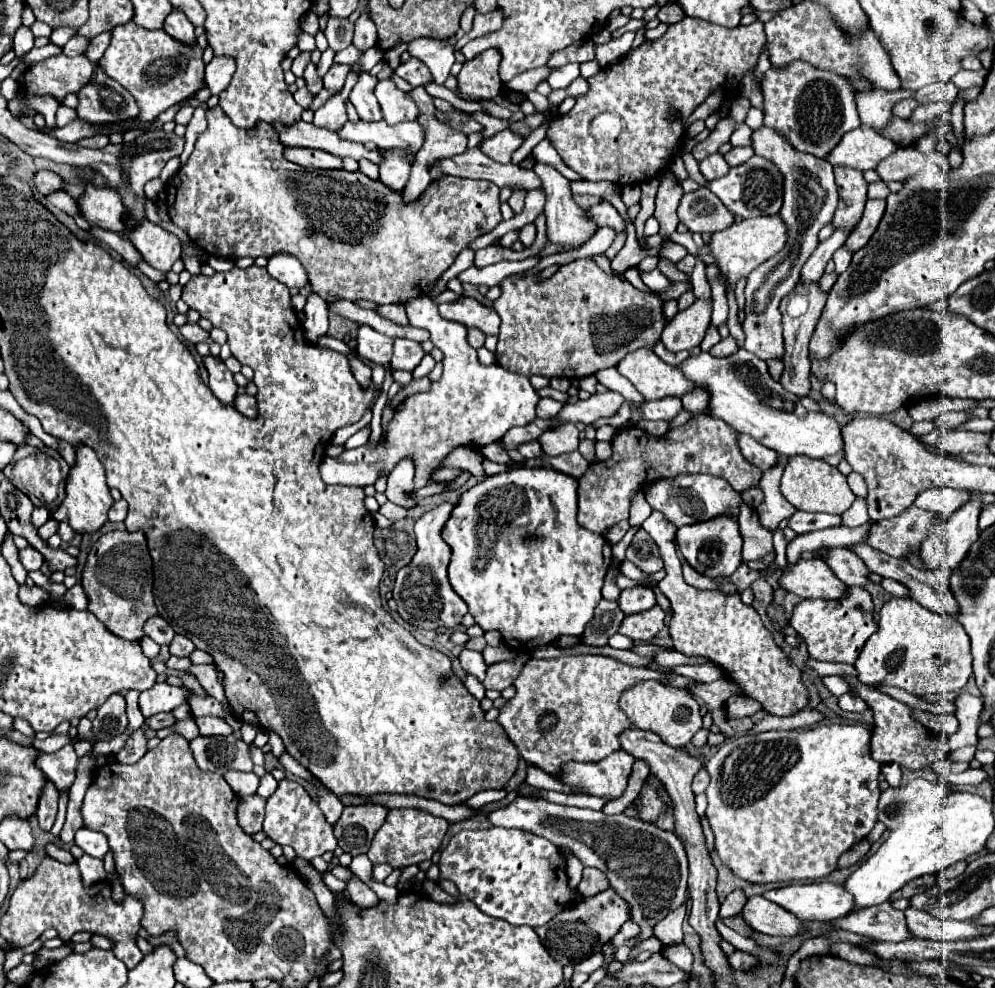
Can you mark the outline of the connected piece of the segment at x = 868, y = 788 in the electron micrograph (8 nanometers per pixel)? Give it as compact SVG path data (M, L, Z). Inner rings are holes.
M819 724L811 730L771 730L761 732L755 736L739 736L727 740L719 752L707 762L707 772L711 774L711 784L707 788L707 800L709 806L705 810L705 816L711 824L711 830L715 834L715 850L725 862L725 866L739 878L751 882L751 884L767 884L767 882L797 882L797 880L815 880L831 874L837 868L839 856L861 842L871 828L875 826L875 808L879 802L879 762L871 758L869 750L871 742L871 730L859 724Z

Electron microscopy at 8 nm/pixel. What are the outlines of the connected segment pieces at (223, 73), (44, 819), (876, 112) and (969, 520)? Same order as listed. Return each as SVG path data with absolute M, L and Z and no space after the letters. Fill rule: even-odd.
M227 56L213 58L205 66L205 84L211 90L211 94L221 94L229 86L233 72L235 72L235 60L233 58L227 58Z
M47 780L47 784L43 786L43 796L39 800L39 808L37 808L37 820L39 820L39 828L41 830L51 830L55 816L57 816L57 802L59 802L59 792L55 790L55 786L51 786L51 782Z
M865 90L861 98L857 98L857 110L863 126L869 126L873 130L881 130L891 118L891 108L903 98L913 96L915 92L909 90L897 90L891 94L883 94L883 90Z
M969 492L969 494L973 496L973 500L967 502L967 506L961 506L947 522L947 552L941 566L949 574L953 574L959 568L959 564L979 538L979 526L977 526L979 504L975 502L979 492Z

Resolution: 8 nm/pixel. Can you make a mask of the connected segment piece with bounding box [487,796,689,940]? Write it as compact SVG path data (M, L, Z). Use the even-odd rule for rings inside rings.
M519 796L505 808L487 814L493 826L519 828L551 840L555 846L569 848L583 866L597 866L611 882L611 888L621 894L631 906L631 920L641 926L645 940L653 934L653 926L671 910L685 902L685 894L673 894L675 884L687 884L687 854L681 840L651 822L629 818L625 814L607 816L589 808L571 808L553 804L541 798Z

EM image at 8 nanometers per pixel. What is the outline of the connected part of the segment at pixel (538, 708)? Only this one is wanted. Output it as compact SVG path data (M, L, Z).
M579 654L579 656L559 656L549 660L527 660L521 668L519 676L515 678L513 686L517 694L501 708L497 722L505 728L507 738L515 744L521 758L547 772L549 776L561 776L561 768L567 762L599 762L615 750L621 750L619 736L633 728L633 722L625 716L619 708L619 698L625 690L633 688L637 682L643 680L669 680L669 684L676 688L685 688L687 684L695 682L689 678L669 672L669 676L651 668L631 668L611 656L603 654Z

